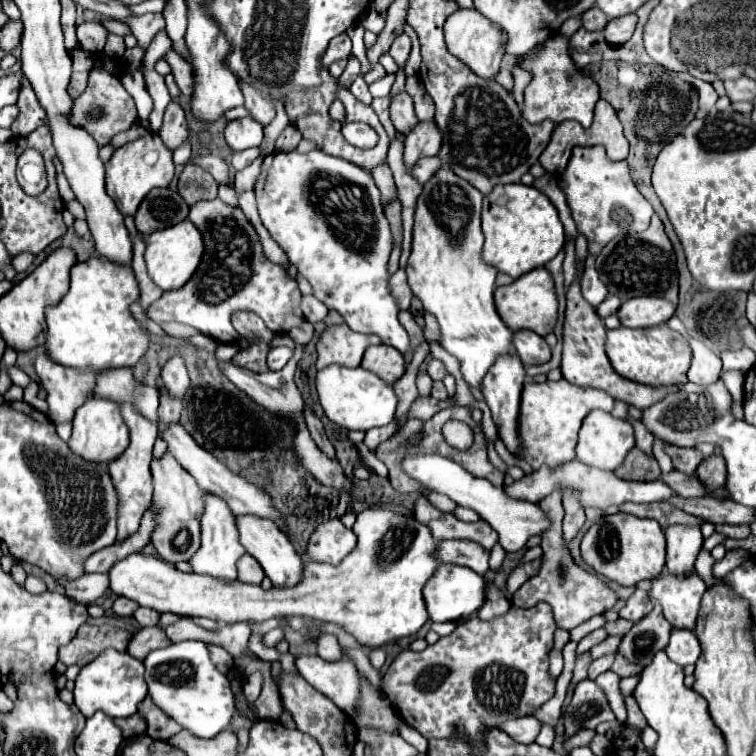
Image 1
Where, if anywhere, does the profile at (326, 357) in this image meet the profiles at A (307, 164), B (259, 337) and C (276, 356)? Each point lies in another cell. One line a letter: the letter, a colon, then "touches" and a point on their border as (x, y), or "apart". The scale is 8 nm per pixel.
A: touches (362, 333)
B: apart
C: apart

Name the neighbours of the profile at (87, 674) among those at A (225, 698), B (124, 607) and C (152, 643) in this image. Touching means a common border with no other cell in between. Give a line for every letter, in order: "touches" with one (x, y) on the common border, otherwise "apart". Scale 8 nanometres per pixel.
A: touches (144, 677)
B: apart
C: touches (134, 656)

